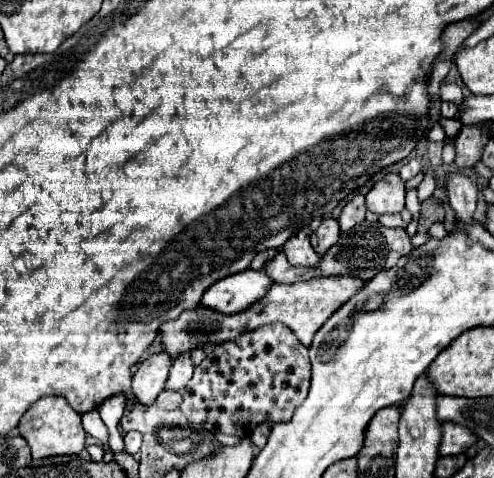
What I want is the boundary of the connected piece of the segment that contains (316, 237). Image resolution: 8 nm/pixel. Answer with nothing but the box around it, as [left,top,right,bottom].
[311,217,339,255]

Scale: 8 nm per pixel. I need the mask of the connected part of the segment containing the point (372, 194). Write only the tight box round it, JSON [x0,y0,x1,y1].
[365,173,405,215]

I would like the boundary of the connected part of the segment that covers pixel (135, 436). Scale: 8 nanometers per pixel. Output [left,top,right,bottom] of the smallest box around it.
[123,433,141,455]

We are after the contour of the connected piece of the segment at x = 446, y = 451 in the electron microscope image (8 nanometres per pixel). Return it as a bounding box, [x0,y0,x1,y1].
[439,423,477,455]

